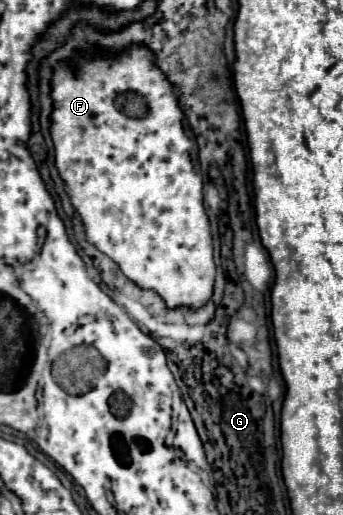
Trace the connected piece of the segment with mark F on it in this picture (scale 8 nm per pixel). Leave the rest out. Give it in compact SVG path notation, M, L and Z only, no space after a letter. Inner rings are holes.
M134 47L126 53L120 53L116 57L108 57L108 59L82 57L82 59L78 59L78 63L80 63L78 73L68 71L66 65L62 65L54 71L54 77L52 77L54 113L52 113L50 133L52 133L52 139L54 139L54 147L56 147L56 167L60 171L60 177L66 183L66 189L72 197L74 207L78 209L78 213L84 221L88 241L92 245L96 245L96 249L100 249L112 261L116 261L118 267L122 269L122 273L130 281L134 281L138 287L152 289L152 291L160 293L168 307L180 307L180 305L198 307L198 305L204 305L212 295L214 275L216 275L216 267L214 267L214 259L212 259L212 235L210 235L210 223L208 223L208 217L206 217L206 211L204 211L202 177L200 173L196 173L198 160L192 157L192 155L198 155L198 146L194 137L188 131L186 117L182 115L182 111L178 107L174 87L168 83L164 73L154 65L154 53L146 47ZM118 107L132 107L134 115L128 115L126 111L122 111Z

